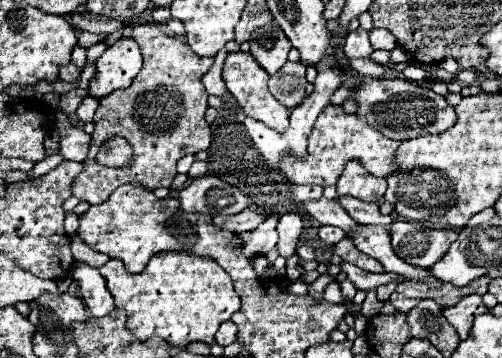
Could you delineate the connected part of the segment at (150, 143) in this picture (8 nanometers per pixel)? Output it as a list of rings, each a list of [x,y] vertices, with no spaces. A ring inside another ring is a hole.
[[[153,22],[135,26],[131,38],[141,48],[143,68],[129,88],[115,90],[99,102],[89,156],[83,160],[83,170],[73,182],[73,196],[91,206],[105,202],[115,188],[127,182],[143,184],[147,190],[159,186],[169,188],[177,174],[177,162],[187,154],[207,150],[211,144],[211,126],[205,122],[209,95],[201,79],[211,68],[213,58],[197,56],[181,36],[167,34]],[[109,134],[119,134],[129,140],[135,150],[133,166],[125,170],[107,170],[93,160]]]

